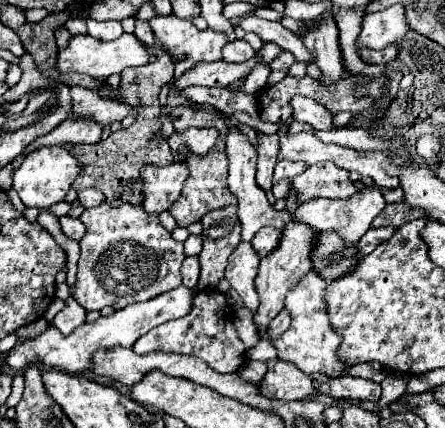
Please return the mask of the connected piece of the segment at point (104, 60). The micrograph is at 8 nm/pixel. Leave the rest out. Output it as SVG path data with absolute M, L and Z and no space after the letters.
M124 33L122 37L118 37L118 41L110 41L110 43L94 39L90 35L78 35L78 37L70 39L68 49L62 49L58 53L58 69L62 73L78 71L78 73L86 73L86 75L90 75L94 79L108 79L110 75L122 73L128 67L140 67L140 65L146 65L146 63L150 63L154 59L156 57L148 53L148 49L136 39L136 35Z

